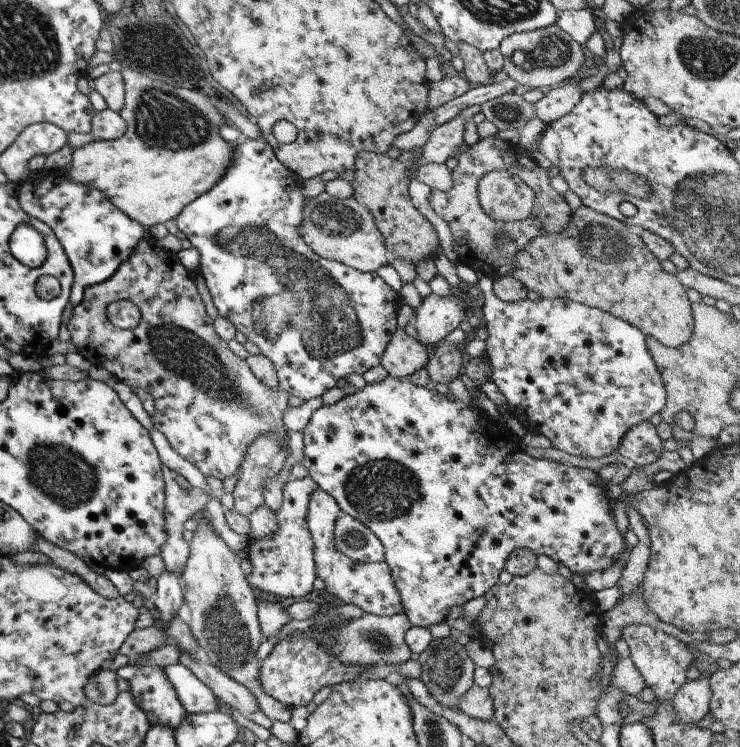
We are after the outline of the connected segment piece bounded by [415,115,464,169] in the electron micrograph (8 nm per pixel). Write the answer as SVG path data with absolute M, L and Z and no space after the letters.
M456 115L449 121L435 127L421 147L422 152L415 164L416 169L429 163L443 163L449 156L455 156L457 148L463 144L464 120Z

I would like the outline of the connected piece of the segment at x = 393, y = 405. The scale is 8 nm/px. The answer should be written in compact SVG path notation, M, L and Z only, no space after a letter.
M387 375L377 383L366 383L362 390L344 395L335 404L322 405L314 410L302 430L303 458L301 464L307 476L323 492L335 500L339 510L364 524L382 544L385 564L389 567L395 590L399 592L401 608L410 626L427 626L444 622L453 606L461 606L468 600L483 597L498 582L499 572L504 568L507 557L514 550L528 550L536 557L545 555L556 564L561 563L571 574L585 576L591 572L607 570L626 549L624 538L615 526L609 508L609 498L605 496L605 484L596 472L579 467L566 466L561 462L536 459L526 455L517 438L514 438L504 424L492 420L476 406L465 404L448 395L437 393L429 386L415 386L407 377L391 378Z

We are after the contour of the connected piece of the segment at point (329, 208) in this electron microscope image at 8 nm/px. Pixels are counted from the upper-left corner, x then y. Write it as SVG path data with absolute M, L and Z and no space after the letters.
M322 191L306 200L301 214L301 238L319 258L344 264L363 273L375 273L377 268L390 262L383 236L373 224L371 212L367 212L359 202L355 202L353 195L336 200Z

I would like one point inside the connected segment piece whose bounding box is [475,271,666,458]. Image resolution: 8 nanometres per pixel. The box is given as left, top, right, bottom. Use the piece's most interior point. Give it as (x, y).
(583, 378)

